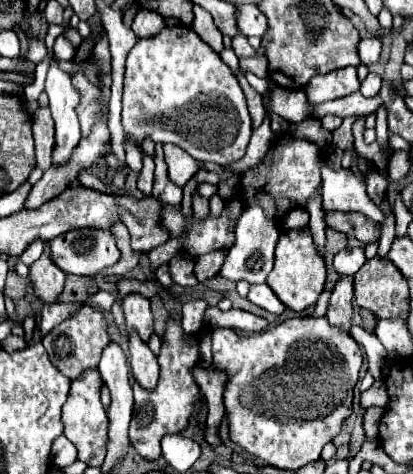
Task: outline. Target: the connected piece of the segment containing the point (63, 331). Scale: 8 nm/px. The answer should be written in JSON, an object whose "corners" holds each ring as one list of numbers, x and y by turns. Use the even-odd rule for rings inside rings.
{"corners":[[81,305,81,309,75,315,71,315,63,323,59,323,43,339,43,345,45,345,45,351,51,359,51,363,59,371,63,371,65,377,69,377,71,381,79,379,81,373,87,369,97,369,101,353,109,343,111,343,111,335,107,333,107,319,101,309,95,309,91,305]]}

